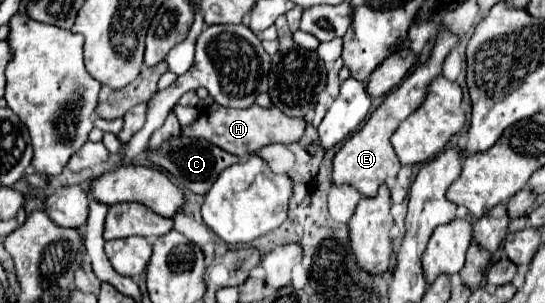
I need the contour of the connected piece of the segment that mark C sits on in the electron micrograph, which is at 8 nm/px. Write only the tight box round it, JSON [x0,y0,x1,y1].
[146,135,240,195]

